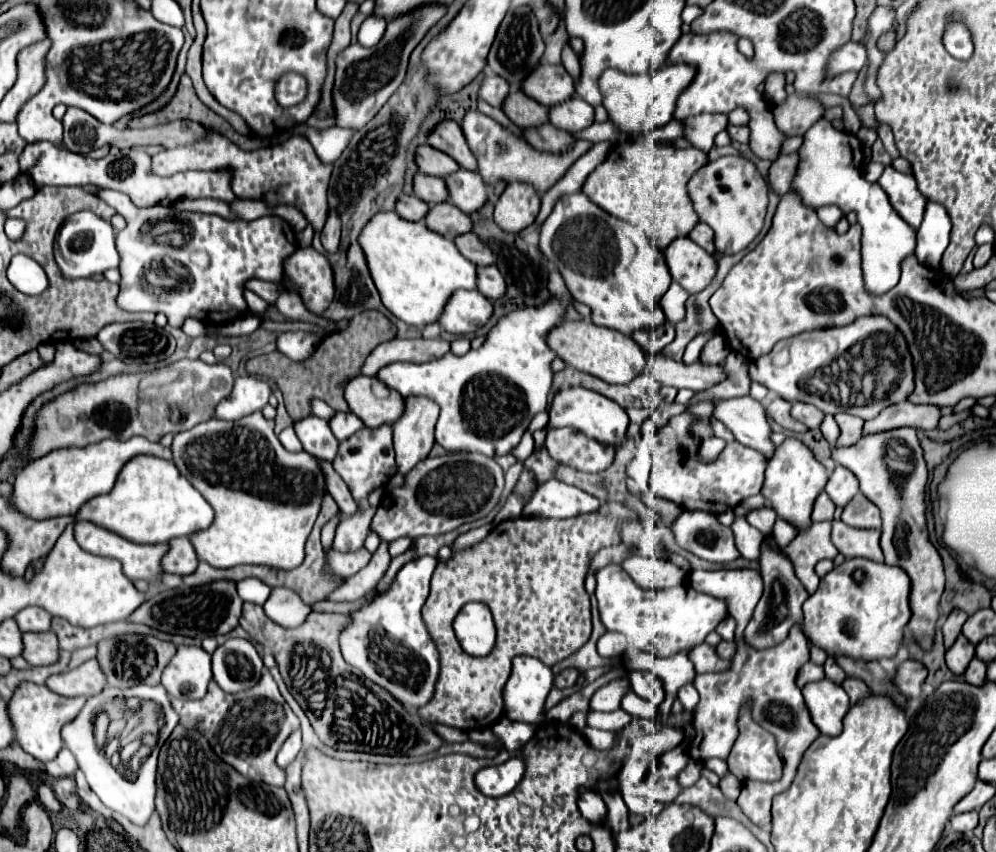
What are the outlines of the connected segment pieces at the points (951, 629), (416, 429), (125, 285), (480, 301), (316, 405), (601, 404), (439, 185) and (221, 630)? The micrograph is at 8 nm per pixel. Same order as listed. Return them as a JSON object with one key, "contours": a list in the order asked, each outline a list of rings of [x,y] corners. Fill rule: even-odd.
{"contours":[[[[953,611],[953,613],[947,617],[947,621],[943,623],[945,649],[949,649],[949,647],[955,643],[955,639],[961,635],[961,629],[963,629],[965,621],[967,621],[967,613],[963,613],[963,611]]],[[[405,399],[405,415],[393,425],[397,473],[407,475],[419,461],[427,459],[435,439],[433,427],[439,407],[429,399]]],[[[101,189],[97,195],[127,219],[127,227],[117,233],[117,251],[121,255],[121,295],[117,305],[125,311],[165,313],[173,327],[181,327],[187,317],[219,325],[245,313],[245,283],[249,279],[281,281],[283,261],[297,249],[295,231],[281,217],[229,223],[219,215],[177,211],[161,205],[141,209],[125,193],[111,189]],[[173,215],[183,225],[183,235],[187,235],[183,247],[161,245],[151,235],[153,225],[165,223]]],[[[457,291],[449,299],[439,323],[445,331],[457,335],[477,333],[493,315],[493,303],[479,291]]],[[[313,401],[313,415],[317,415],[317,417],[323,417],[323,419],[331,419],[333,415],[335,415],[335,411],[333,411],[333,407],[329,407],[327,403],[323,403],[323,401]]],[[[571,387],[565,391],[559,391],[553,399],[553,405],[549,409],[549,425],[547,429],[557,429],[557,427],[565,427],[565,425],[573,425],[577,427],[577,431],[583,431],[585,435],[589,435],[591,439],[605,443],[605,445],[613,445],[613,447],[621,447],[627,435],[627,427],[629,427],[629,417],[627,413],[611,399],[583,389],[583,387]]],[[[417,173],[415,179],[413,179],[413,187],[415,187],[415,195],[419,199],[423,199],[429,207],[445,203],[449,199],[447,183],[441,177],[431,177],[431,175],[425,175],[425,173]]],[[[217,581],[201,587],[179,587],[171,591],[161,591],[153,595],[149,601],[139,605],[131,615],[129,623],[143,623],[147,627],[173,633],[173,635],[185,635],[185,637],[199,637],[203,639],[207,633],[209,637],[215,635],[227,635],[239,625],[243,601],[239,599],[235,591],[235,583],[229,581]],[[209,627],[209,631],[207,631]]]]}

